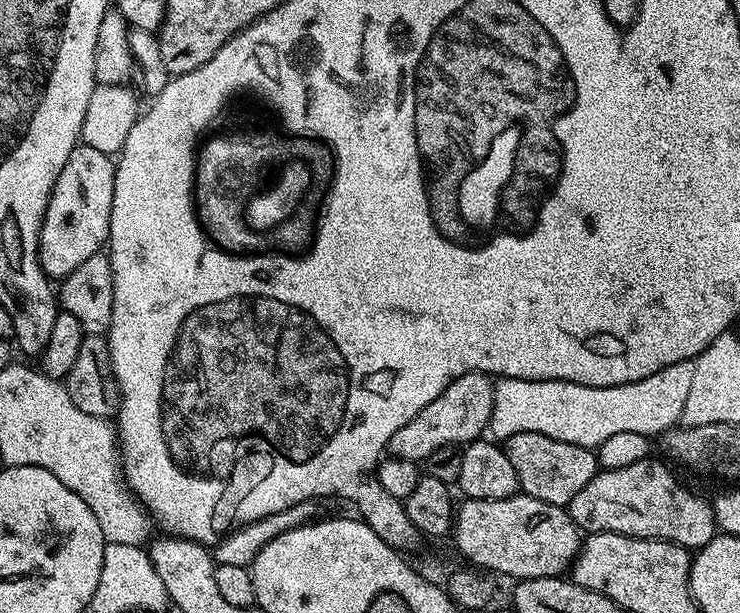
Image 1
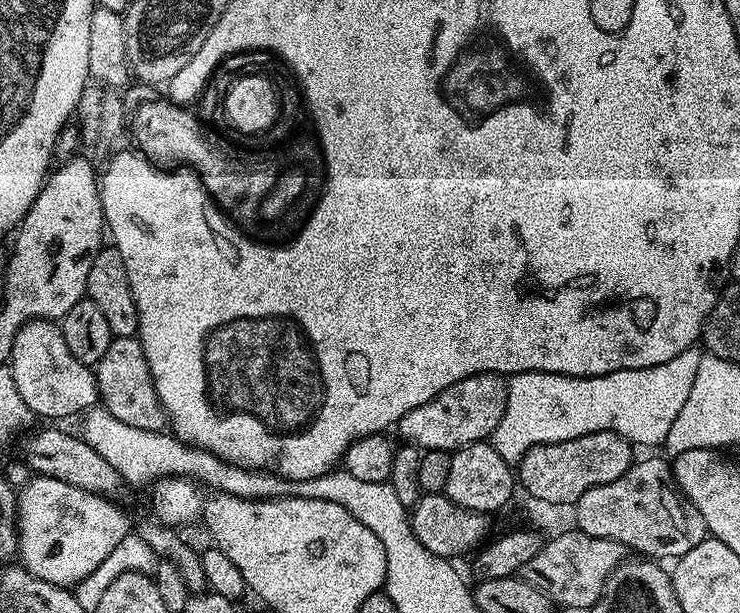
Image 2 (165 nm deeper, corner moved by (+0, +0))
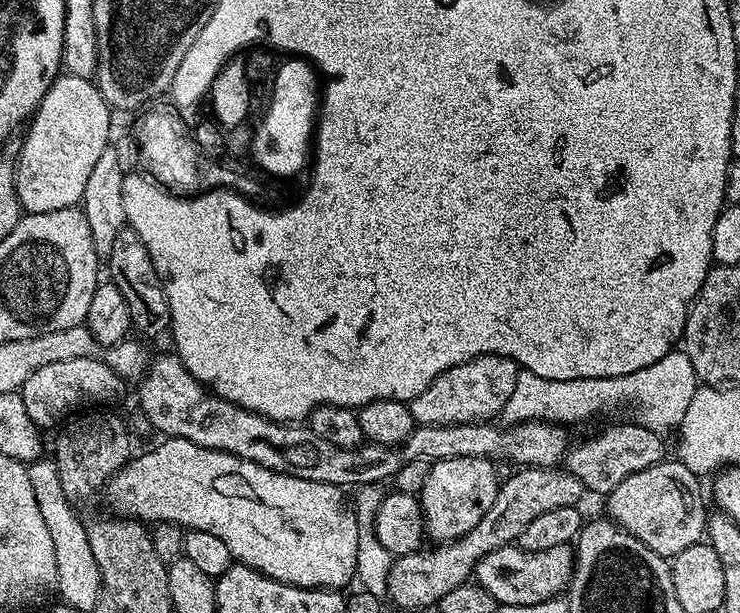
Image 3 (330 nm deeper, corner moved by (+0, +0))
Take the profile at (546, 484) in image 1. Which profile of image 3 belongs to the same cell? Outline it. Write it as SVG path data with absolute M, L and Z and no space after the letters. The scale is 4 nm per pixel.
M612 424L605 432L584 440L581 444L573 443L569 447L563 461L563 467L578 482L582 482L589 493L601 492L607 494L618 486L630 474L638 474L638 470L646 470L650 466L660 463L665 459L664 444L661 433L652 432L640 424Z

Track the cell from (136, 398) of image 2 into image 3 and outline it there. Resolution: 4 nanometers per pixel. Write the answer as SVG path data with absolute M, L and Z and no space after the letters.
M175 354L160 356L151 361L148 371L139 377L140 384L140 408L144 416L157 428L164 432L165 437L177 440L189 440L198 446L206 446L210 450L218 450L226 454L234 454L243 460L258 462L258 466L266 466L275 472L284 472L294 478L306 478L310 482L322 482L323 484L334 484L337 486L376 486L387 478L395 477L398 469L402 467L405 460L427 460L435 462L454 458L455 456L470 456L472 458L486 458L493 462L509 460L512 466L535 466L538 468L554 468L563 461L569 447L569 429L558 424L548 424L545 420L531 420L525 424L513 424L508 427L495 428L495 423L485 422L483 424L456 424L455 426L418 426L412 431L412 437L404 441L401 449L391 444L373 444L365 442L359 448L343 448L334 446L334 442L326 442L326 438L318 438L311 428L301 426L296 422L281 422L271 420L265 416L254 414L234 402L226 402L221 396L215 396L209 392L203 384L199 384L186 370L180 357Z

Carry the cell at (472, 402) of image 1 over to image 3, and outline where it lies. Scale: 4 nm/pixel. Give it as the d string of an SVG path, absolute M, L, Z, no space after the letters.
M479 356L438 374L422 394L407 401L408 409L420 426L483 424L503 413L510 394L514 394L514 382L518 382L521 371L519 364L505 356Z

